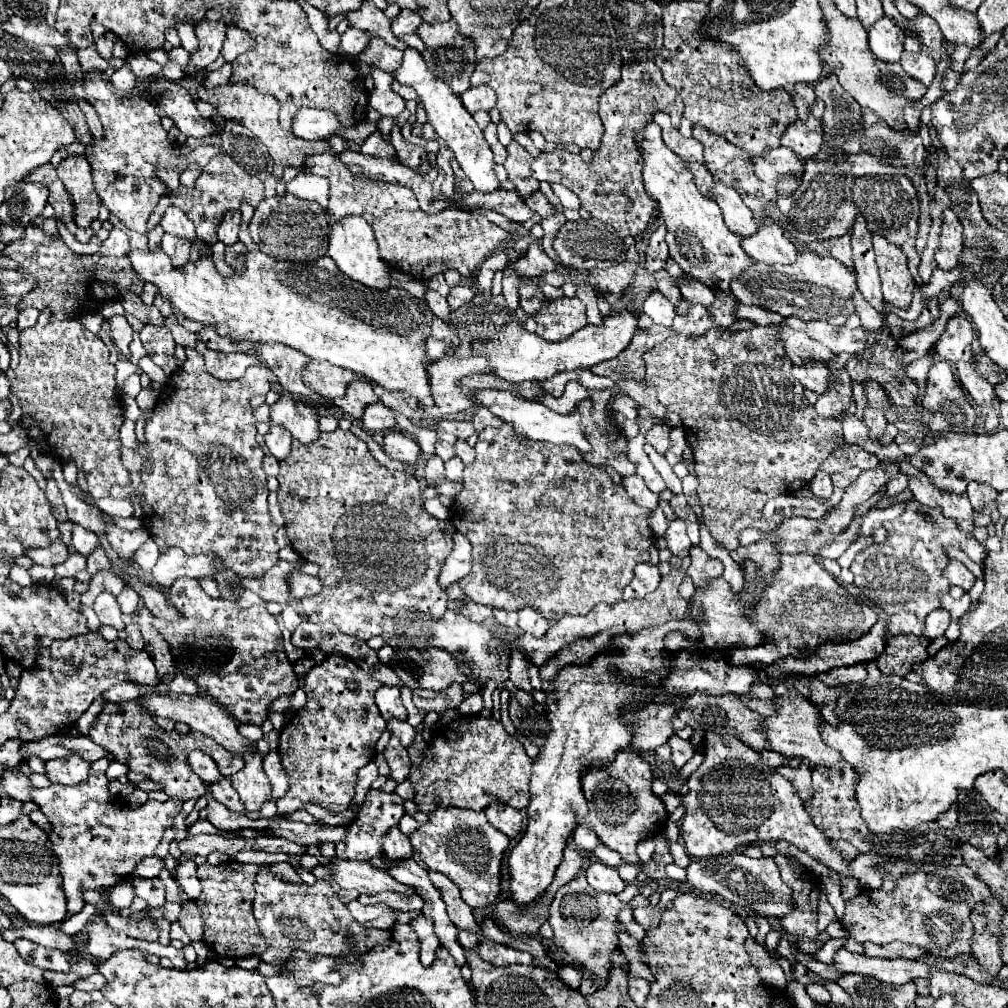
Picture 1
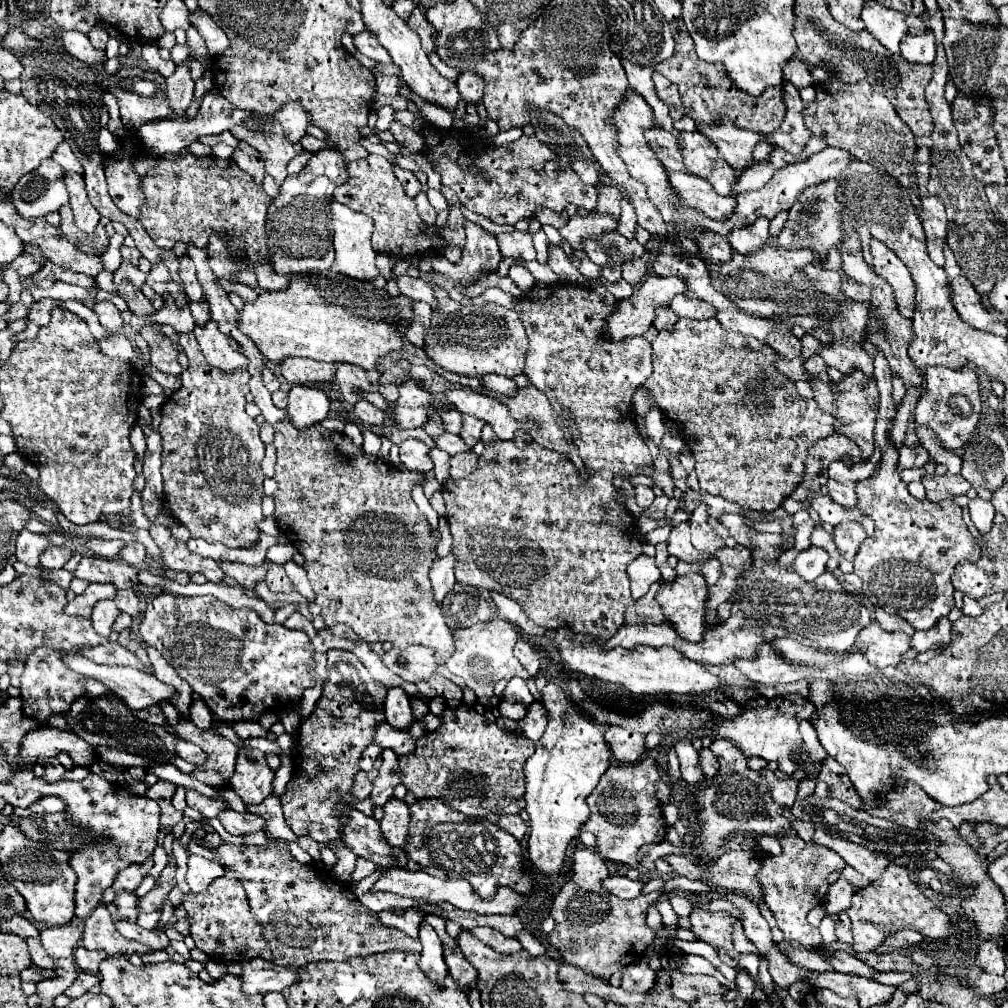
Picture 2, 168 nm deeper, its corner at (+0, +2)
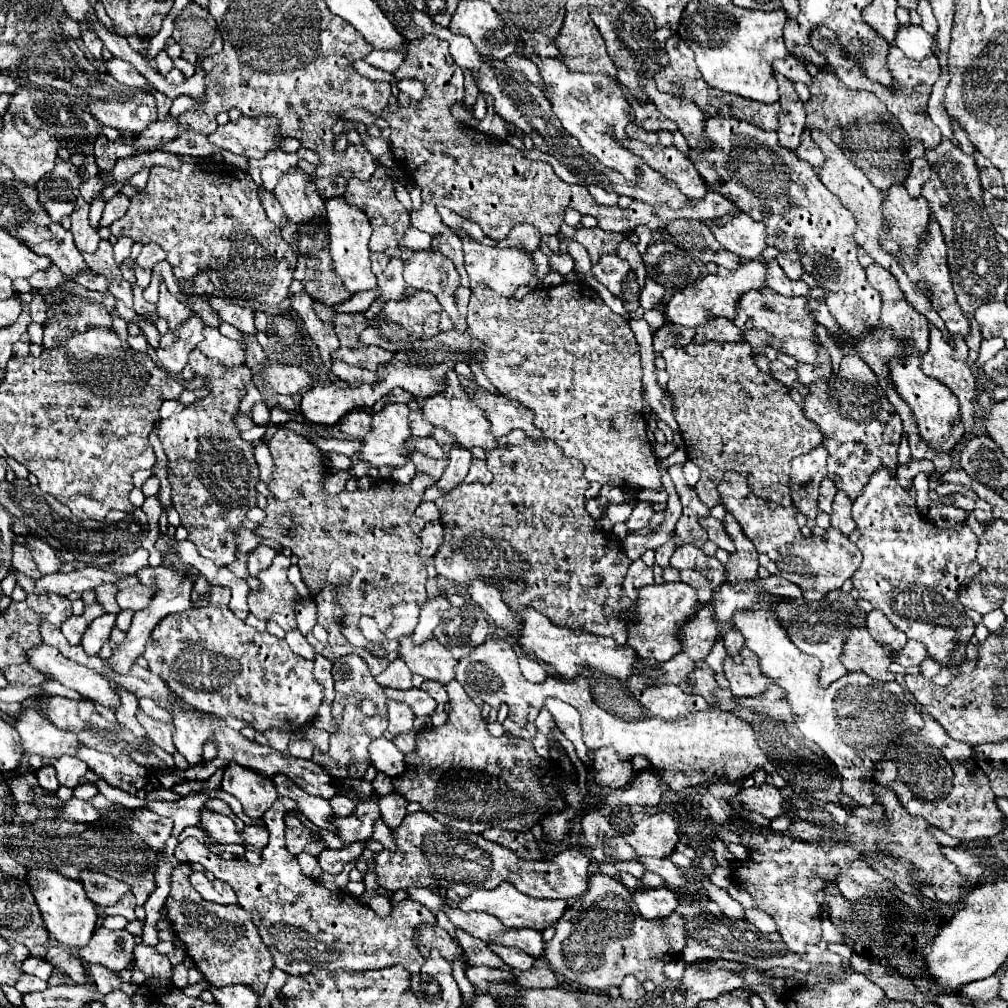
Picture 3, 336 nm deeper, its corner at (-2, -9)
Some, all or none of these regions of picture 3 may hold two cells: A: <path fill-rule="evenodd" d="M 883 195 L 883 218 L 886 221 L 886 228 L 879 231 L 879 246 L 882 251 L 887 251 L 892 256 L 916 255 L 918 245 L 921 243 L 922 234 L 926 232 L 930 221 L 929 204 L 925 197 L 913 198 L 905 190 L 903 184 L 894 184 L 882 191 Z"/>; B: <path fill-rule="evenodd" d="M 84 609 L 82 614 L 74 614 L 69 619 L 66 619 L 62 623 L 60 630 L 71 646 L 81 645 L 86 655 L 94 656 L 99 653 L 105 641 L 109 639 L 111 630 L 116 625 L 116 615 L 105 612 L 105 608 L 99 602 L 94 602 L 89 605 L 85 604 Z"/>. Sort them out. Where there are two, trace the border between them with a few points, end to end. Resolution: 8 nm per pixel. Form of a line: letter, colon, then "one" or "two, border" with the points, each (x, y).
A: one
B: two, border (106, 612), (97, 616), (86, 627), (80, 638), (80, 644)

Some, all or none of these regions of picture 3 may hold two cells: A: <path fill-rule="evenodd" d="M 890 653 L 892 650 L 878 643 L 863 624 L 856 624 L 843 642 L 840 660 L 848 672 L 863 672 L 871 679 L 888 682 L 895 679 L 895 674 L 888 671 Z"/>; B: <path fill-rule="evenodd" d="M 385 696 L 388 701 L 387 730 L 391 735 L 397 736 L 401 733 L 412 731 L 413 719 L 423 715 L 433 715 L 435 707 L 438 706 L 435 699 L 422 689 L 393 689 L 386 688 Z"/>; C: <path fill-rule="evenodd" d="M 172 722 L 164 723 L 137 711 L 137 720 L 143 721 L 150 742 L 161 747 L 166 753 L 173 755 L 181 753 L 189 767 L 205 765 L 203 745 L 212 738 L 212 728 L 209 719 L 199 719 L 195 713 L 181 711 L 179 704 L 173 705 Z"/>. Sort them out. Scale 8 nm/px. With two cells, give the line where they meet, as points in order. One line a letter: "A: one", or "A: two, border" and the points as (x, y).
A: one
B: two, border (388, 699), (404, 702), (414, 715)
C: two, border (173, 723), (174, 731), (171, 738), (176, 751)

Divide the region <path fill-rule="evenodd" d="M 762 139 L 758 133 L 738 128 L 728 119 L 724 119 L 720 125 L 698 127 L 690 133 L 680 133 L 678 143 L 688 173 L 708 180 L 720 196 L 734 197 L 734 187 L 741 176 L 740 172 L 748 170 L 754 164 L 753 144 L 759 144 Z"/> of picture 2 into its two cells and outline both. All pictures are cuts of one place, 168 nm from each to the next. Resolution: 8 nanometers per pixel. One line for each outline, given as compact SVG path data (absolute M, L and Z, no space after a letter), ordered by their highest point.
M724 119L720 125L698 127L706 138L709 138L733 168L744 172L754 164L752 158L753 144L759 144L763 138L750 130L734 126L731 121Z
M697 128L690 133L680 133L678 143L688 173L708 180L720 196L735 196L734 187L741 173L724 159L709 138L706 138Z

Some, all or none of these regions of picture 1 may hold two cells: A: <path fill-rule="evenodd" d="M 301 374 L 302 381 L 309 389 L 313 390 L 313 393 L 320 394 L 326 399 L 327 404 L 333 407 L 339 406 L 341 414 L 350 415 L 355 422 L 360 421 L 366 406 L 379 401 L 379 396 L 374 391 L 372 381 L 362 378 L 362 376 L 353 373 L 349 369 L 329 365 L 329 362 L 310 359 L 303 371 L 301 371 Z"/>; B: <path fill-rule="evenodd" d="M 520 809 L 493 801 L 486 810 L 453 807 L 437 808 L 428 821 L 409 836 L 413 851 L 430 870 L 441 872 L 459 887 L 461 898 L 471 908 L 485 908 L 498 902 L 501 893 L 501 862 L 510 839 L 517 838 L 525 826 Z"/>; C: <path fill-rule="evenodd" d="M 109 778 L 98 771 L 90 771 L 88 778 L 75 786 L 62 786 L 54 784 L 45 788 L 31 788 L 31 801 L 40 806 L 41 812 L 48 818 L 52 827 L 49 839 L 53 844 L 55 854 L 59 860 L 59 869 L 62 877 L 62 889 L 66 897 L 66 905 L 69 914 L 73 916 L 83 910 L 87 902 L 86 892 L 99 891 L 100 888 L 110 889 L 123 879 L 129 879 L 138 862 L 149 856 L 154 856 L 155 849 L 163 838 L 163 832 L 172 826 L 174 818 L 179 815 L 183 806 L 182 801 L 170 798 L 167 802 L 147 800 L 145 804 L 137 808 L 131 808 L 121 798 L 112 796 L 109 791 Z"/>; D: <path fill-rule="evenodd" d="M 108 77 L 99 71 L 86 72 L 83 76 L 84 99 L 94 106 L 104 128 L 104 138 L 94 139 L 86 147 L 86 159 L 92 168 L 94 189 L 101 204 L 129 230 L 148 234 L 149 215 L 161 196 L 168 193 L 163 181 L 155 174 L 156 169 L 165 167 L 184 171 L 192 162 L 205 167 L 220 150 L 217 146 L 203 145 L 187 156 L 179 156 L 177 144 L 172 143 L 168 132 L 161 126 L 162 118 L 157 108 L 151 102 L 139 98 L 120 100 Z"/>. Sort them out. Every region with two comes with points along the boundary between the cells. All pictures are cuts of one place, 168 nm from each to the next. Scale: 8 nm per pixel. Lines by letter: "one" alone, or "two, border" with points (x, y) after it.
A: two, border (362, 378), (355, 378), (345, 388), (345, 392), (336, 397), (331, 404)
B: two, border (484, 810), (486, 819), (510, 838)
C: one
D: one

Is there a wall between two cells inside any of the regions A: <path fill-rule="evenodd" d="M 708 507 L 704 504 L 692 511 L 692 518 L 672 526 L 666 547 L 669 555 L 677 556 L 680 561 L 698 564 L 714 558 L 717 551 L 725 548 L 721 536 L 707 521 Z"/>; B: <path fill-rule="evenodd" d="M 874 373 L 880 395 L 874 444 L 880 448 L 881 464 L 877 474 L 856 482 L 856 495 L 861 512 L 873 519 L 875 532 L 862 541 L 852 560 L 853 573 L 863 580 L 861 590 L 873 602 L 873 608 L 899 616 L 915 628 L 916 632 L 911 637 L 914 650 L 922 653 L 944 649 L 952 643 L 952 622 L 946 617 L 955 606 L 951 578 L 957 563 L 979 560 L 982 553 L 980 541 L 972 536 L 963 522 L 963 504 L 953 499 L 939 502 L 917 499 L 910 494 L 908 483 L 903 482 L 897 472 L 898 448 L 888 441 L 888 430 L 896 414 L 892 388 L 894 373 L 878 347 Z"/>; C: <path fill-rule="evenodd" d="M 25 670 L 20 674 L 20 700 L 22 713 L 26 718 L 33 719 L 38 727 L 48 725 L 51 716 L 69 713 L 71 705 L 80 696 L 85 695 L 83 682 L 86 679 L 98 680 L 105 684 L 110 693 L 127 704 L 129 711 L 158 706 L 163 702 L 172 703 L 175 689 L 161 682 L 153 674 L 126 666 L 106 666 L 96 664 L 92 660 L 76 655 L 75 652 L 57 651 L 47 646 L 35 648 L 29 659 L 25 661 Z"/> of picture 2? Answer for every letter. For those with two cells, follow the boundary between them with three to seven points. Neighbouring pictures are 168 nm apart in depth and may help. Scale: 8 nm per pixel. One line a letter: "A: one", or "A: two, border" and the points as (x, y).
A: two, border (688, 522), (689, 539), (692, 545), (708, 557)
B: two, border (945, 617), (941, 617), (928, 629), (918, 629), (916, 631)
C: two, border (62, 651), (61, 658), (85, 679)

